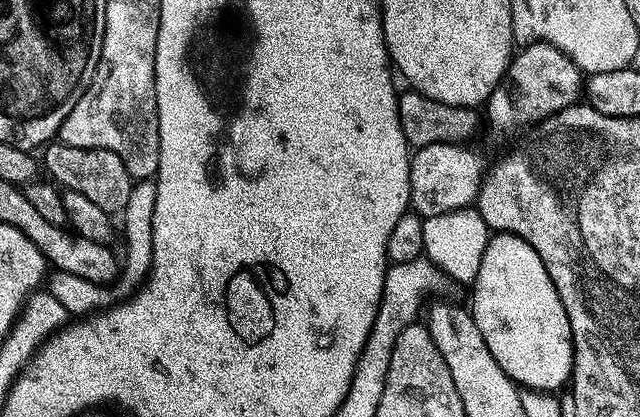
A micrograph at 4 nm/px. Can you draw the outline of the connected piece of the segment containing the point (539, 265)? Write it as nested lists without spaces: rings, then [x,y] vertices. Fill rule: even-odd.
[[[494,233],[489,239],[489,247],[479,268],[479,276],[477,281],[472,283],[471,290],[473,290],[471,313],[475,324],[479,326],[491,355],[518,387],[549,392],[554,389],[552,386],[570,385],[573,377],[571,320],[567,316],[567,308],[563,308],[563,300],[543,260],[539,260],[539,252],[535,252],[531,244],[515,237],[514,234]]]

